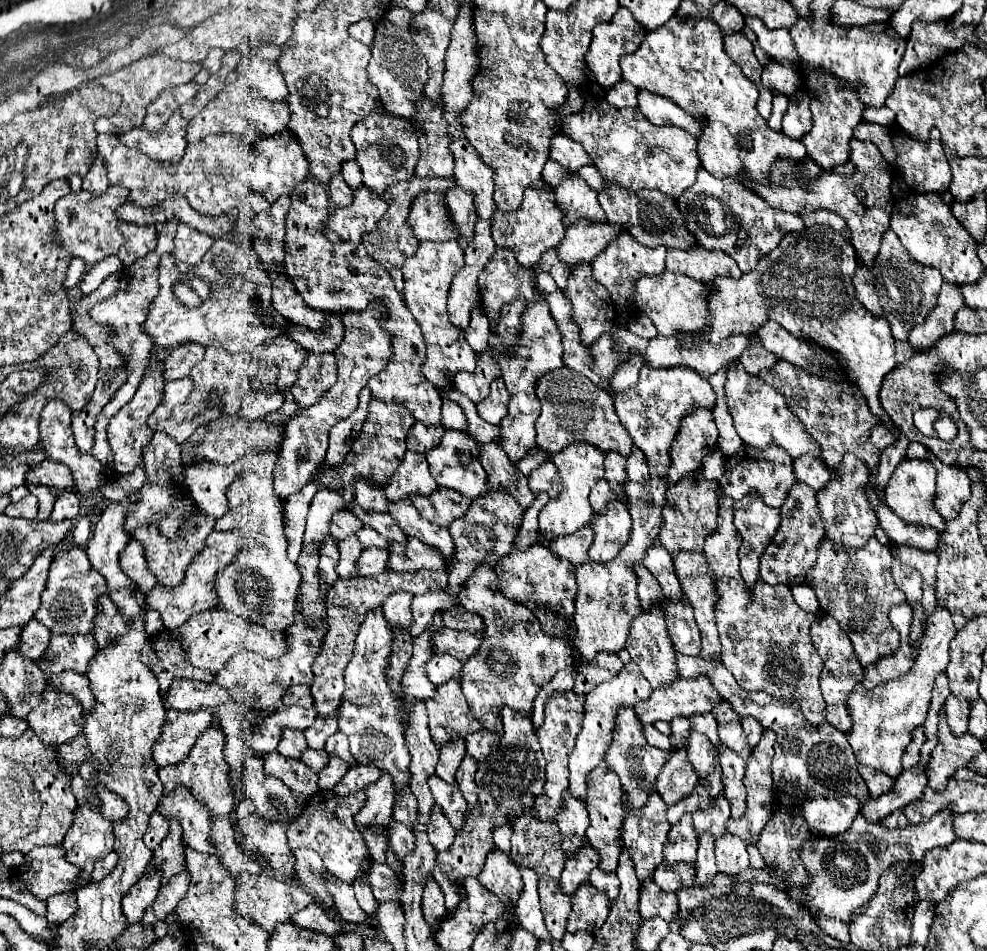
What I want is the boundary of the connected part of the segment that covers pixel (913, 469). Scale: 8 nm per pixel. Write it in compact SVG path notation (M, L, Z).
M903 459L885 487L885 505L907 523L929 525L937 531L937 535L945 531L945 519L935 509L935 467L931 461Z

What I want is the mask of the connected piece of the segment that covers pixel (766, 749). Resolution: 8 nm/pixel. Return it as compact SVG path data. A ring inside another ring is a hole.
M770 729L763 731L763 737L761 741L757 743L757 747L753 749L751 757L747 759L747 769L745 769L745 787L747 787L747 811L743 817L739 819L729 819L725 823L727 827L727 833L731 835L737 835L741 837L745 843L755 843L757 841L757 835L761 833L761 829L765 827L765 823L771 819L771 805L773 805L773 777L771 777L771 759L774 756L774 743L776 740L776 734Z

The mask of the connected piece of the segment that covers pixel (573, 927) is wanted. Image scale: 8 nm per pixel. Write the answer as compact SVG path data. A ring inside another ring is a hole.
M589 881L583 883L577 889L577 895L573 897L573 909L569 915L567 931L569 933L597 931L601 927L601 923L605 923L605 919L607 919L609 905L611 905L609 899L605 899L605 895L601 895Z

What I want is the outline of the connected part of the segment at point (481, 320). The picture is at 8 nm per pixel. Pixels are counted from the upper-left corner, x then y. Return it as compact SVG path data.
M473 311L471 313L471 323L465 329L465 339L467 339L467 343L473 347L473 351L477 355L483 355L489 349L489 345L487 345L489 321L487 321L483 311Z

